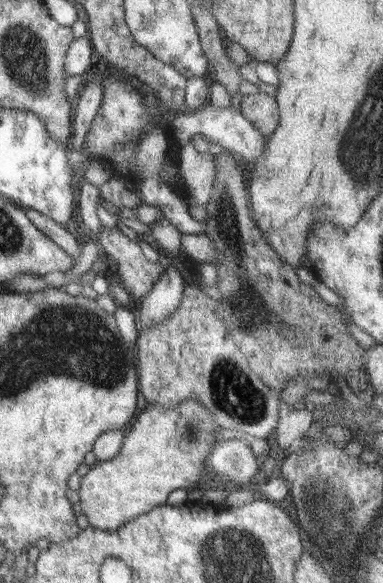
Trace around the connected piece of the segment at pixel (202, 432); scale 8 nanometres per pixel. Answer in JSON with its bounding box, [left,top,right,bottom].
[78,399,223,533]

